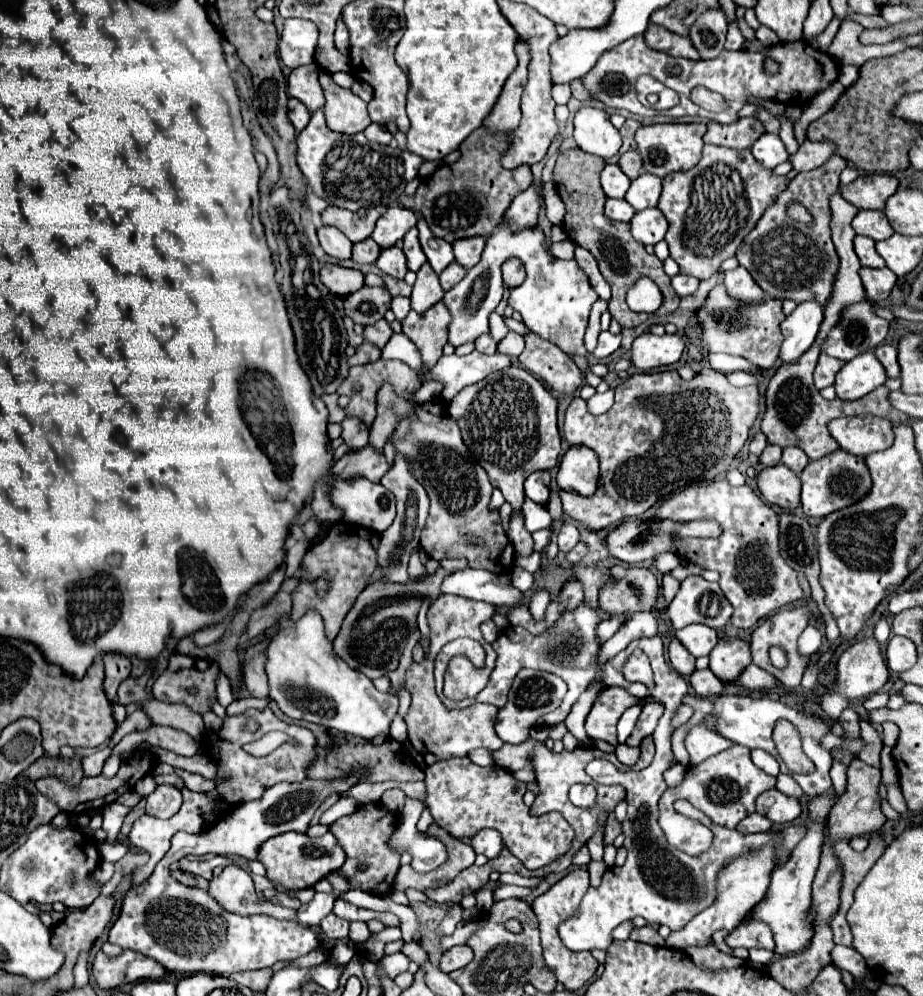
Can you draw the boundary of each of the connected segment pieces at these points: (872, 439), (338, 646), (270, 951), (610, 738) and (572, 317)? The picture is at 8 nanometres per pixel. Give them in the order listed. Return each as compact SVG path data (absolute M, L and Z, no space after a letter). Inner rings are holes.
M878 416L838 418L832 420L828 428L840 448L854 456L868 456L870 452L880 452L894 444L894 426L890 420Z
M440 568L436 576L426 576L418 582L406 582L406 584L382 584L376 580L356 598L352 610L344 618L344 624L334 640L334 652L350 668L360 670L370 680L382 678L388 672L396 670L408 634L414 632L420 602L428 596L430 600L436 600L440 596L440 584L446 574L448 572Z
M160 860L150 880L138 888L126 892L120 918L110 928L108 942L118 944L120 948L128 948L140 952L148 958L160 962L168 972L190 974L190 972L214 972L214 974L232 974L232 972L246 972L246 970L260 970L270 968L282 960L296 960L306 956L308 952L320 948L320 940L314 930L298 926L296 922L276 920L266 914L256 916L240 916L224 910L218 900L214 900L206 890L190 888L180 884L170 876L170 862Z
M606 688L596 698L588 718L586 718L586 734L592 740L604 740L612 746L618 744L616 740L616 722L622 716L622 712L630 706L634 706L638 700L634 700L628 692L622 688Z
M500 222L498 228L492 232L492 236L486 240L486 248L482 252L482 260L470 268L464 276L462 282L458 282L452 290L448 290L442 298L444 306L450 310L450 324L448 324L448 344L452 344L454 348L466 344L466 342L474 342L478 336L488 334L488 318L490 314L496 310L496 306L502 300L504 294L504 284L502 284L502 272L500 266L508 260L508 258L520 258L524 268L526 268L526 280L512 288L512 298L510 298L510 308L516 310L518 314L522 314L524 324L538 334L540 338L556 344L558 348L562 348L562 352L566 354L578 354L578 356L586 356L586 348L584 348L584 330L588 326L588 316L590 316L590 308L592 304L598 300L598 294L594 292L594 288L588 282L588 276L584 274L584 270L574 262L574 260L560 260L556 256L552 256L544 234L534 226L530 228L530 232L506 232L506 224Z

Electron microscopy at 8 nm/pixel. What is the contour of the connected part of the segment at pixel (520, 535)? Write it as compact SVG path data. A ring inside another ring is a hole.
M512 514L510 520L510 530L508 530L508 538L516 550L516 554L520 556L528 556L532 552L532 536L526 532L524 528L524 516L522 514Z

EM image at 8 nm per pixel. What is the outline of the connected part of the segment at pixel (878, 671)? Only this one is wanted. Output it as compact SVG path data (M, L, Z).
M868 638L868 640L856 642L854 646L846 648L842 652L842 656L838 658L838 662L836 662L836 686L834 686L832 692L822 696L820 708L832 720L836 720L842 714L842 710L848 707L848 702L878 692L886 684L886 680L888 680L888 668L886 668L886 664L882 660L880 644L876 642L876 638Z

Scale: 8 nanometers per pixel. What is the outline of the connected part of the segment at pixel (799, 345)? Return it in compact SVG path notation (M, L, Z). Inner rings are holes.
M802 302L790 316L786 316L780 324L784 334L784 344L780 348L782 364L794 364L814 344L822 318L824 308L816 302Z

